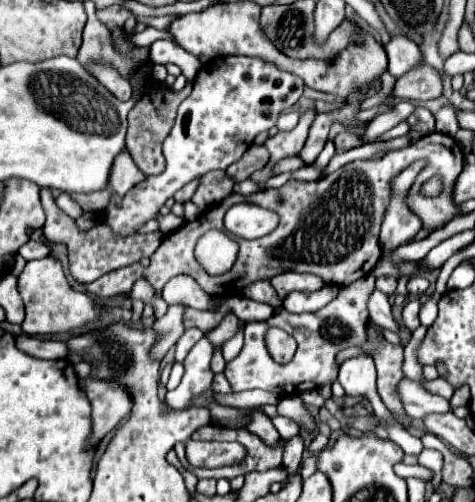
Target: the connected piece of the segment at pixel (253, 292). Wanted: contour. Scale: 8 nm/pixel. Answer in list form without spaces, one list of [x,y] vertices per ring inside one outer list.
[[[270,280],[250,284],[242,294],[248,296],[248,298],[252,298],[252,300],[266,302],[266,304],[270,304],[270,306],[274,306],[274,308],[280,308],[280,306],[282,306],[280,296],[276,296],[276,292],[272,292],[272,284],[270,284]]]

